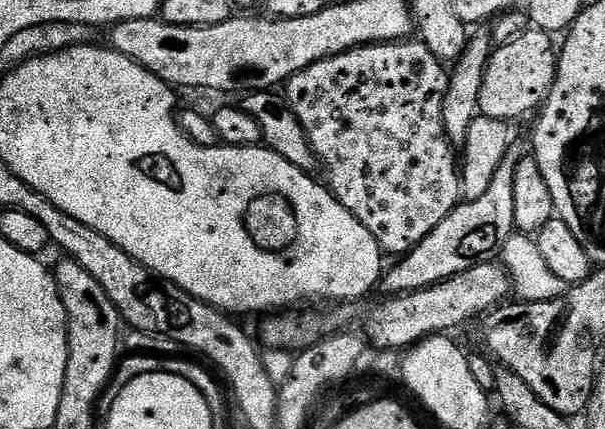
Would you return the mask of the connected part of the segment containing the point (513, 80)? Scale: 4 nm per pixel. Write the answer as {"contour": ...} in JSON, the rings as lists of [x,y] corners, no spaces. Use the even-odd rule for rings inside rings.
{"contour":[[[530,29],[520,38],[515,40],[515,44],[507,44],[506,46],[498,46],[492,51],[489,59],[489,65],[485,72],[485,79],[483,80],[483,88],[481,89],[481,108],[480,113],[490,118],[504,118],[506,120],[514,120],[513,118],[521,118],[524,114],[529,114],[538,109],[544,103],[545,99],[549,97],[549,89],[553,86],[553,79],[557,77],[557,60],[558,55],[555,53],[555,46],[553,50],[554,39],[550,35],[545,34],[541,30]]]}

